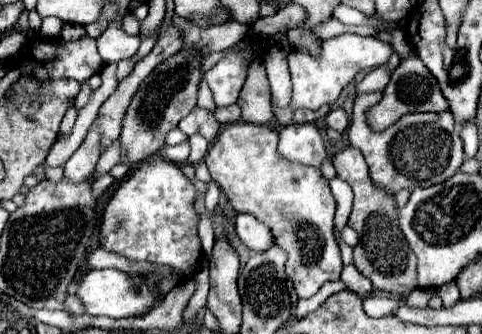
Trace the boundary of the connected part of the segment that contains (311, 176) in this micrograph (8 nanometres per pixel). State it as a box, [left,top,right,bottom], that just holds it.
[204,122,342,296]

